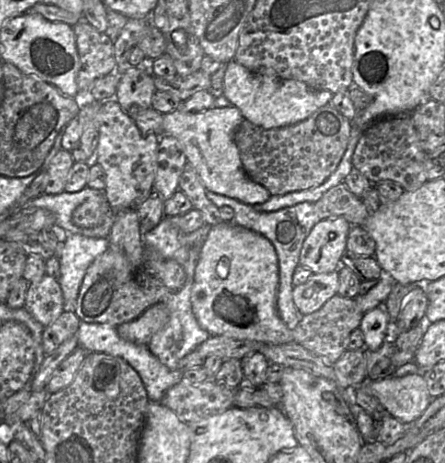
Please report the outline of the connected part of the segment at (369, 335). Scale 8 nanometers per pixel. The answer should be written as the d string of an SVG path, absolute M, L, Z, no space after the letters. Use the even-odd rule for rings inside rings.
M379 306L363 314L359 329L363 334L364 349L373 351L390 339L391 320L383 306Z

